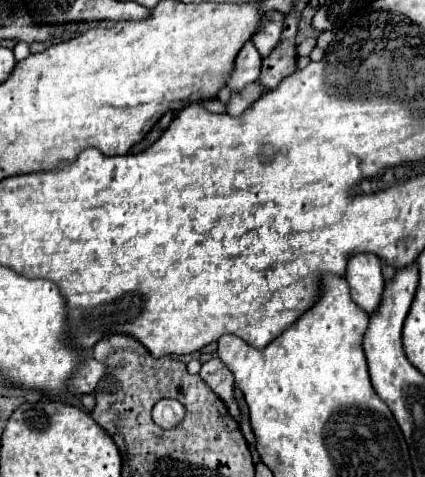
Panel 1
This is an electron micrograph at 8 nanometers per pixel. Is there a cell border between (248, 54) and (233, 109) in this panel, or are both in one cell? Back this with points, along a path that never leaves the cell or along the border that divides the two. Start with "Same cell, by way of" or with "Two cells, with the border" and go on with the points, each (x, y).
Two cells, with the border (232, 92), (243, 90), (247, 85), (253, 84), (255, 81), (259, 80)

